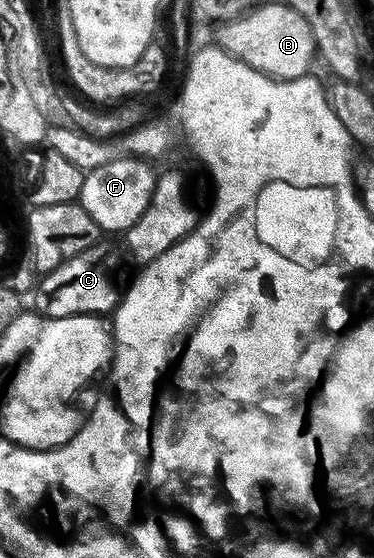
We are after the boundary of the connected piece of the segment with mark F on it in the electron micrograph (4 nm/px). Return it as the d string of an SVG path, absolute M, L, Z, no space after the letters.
M116 156L111 161L84 173L81 192L77 200L83 205L85 212L93 216L100 231L126 232L143 215L153 196L157 177L156 171L151 171L151 166L150 161L141 158Z

